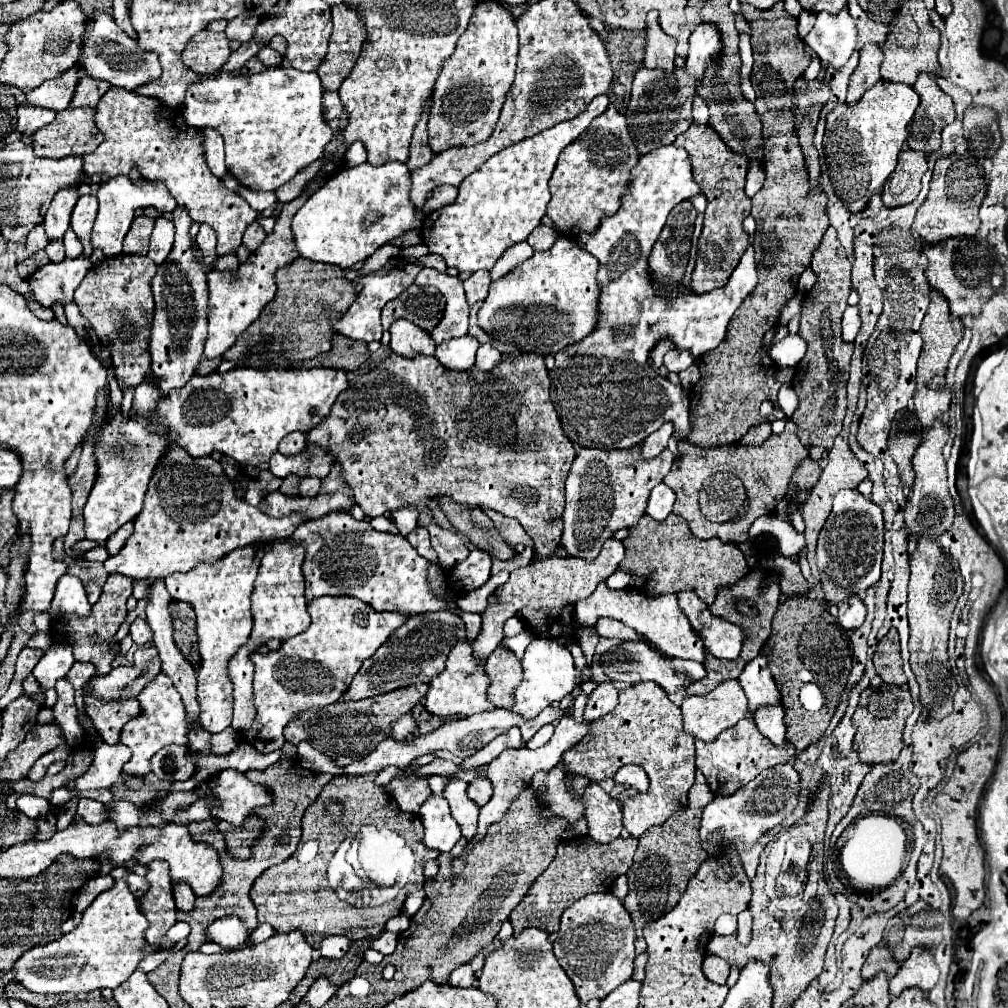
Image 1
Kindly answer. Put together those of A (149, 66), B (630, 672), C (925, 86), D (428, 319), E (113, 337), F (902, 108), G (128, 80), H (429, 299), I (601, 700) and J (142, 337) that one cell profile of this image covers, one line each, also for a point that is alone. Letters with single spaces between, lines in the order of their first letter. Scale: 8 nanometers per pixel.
A G
B
C
D H
E J
F
I

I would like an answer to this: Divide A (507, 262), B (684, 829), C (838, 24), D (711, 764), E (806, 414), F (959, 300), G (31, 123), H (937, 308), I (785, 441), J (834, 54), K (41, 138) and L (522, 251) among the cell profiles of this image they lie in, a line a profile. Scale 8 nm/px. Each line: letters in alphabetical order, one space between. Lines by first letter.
A L
B
C J
D
E
F
G
H
I
K

